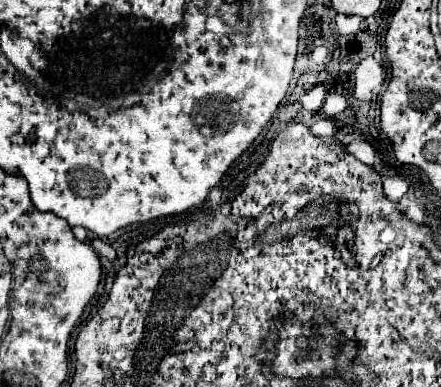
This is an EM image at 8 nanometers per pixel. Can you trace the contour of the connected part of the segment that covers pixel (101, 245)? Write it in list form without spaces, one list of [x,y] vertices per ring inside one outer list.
[[[95,239],[95,241],[93,241],[93,247],[95,247],[95,251],[97,251],[99,255],[107,257],[109,261],[115,261],[115,249],[113,249],[109,243],[105,243],[103,239]]]

